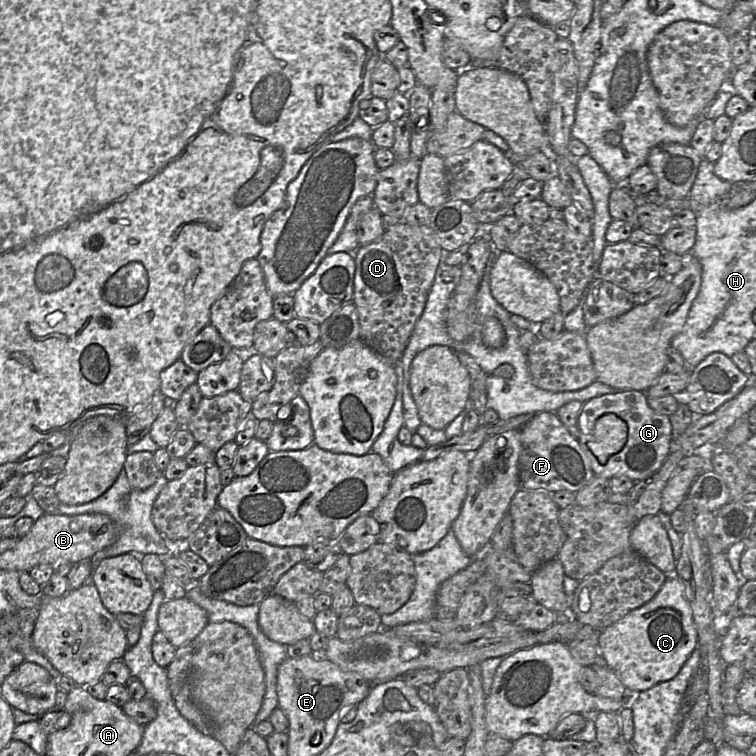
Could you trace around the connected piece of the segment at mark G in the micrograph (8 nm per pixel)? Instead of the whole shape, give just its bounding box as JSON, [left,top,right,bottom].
[578,390,672,482]

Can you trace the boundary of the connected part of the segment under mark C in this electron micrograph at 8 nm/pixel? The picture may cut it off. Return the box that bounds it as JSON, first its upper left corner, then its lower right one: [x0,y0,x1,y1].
[598,575,698,695]

